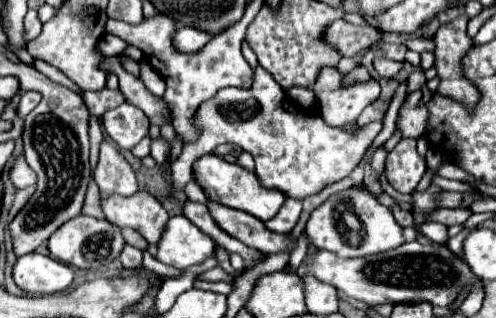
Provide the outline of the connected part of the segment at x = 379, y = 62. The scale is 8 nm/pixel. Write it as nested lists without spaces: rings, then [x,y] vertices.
[[[387,58],[374,59],[374,67],[382,78],[393,78],[402,66],[403,62],[397,62]]]

